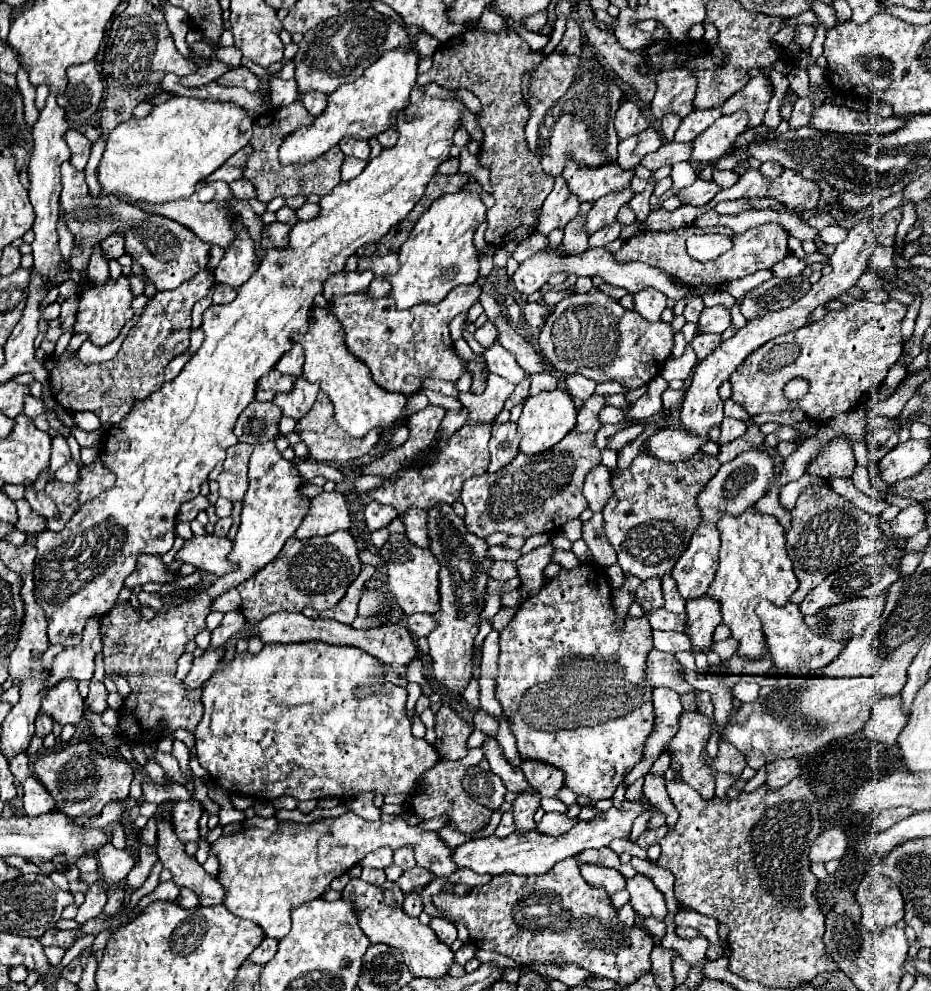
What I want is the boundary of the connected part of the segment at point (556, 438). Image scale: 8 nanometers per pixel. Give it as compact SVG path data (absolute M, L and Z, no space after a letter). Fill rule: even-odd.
M544 390L538 396L530 396L524 404L522 418L518 420L518 430L522 434L520 452L538 454L542 450L552 448L574 428L576 416L578 416L578 410L574 408L574 402L568 390Z

